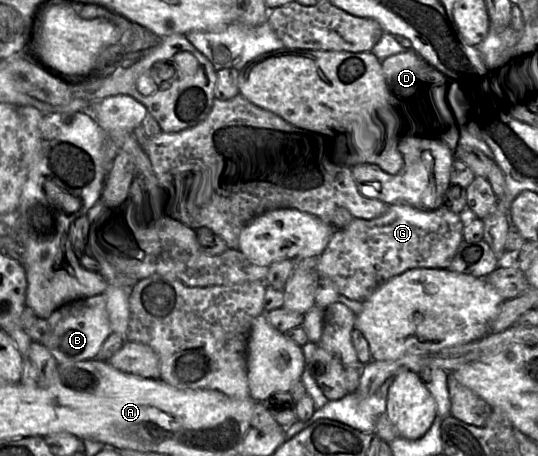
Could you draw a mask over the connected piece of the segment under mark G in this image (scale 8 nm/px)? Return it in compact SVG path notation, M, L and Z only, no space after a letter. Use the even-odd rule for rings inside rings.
M394 203L388 205L386 212L380 217L354 218L345 228L335 230L326 249L318 257L316 270L336 284L340 295L364 302L381 284L409 269L448 268L463 240L462 229L463 221L460 216L444 205L433 210L421 210L406 203Z

